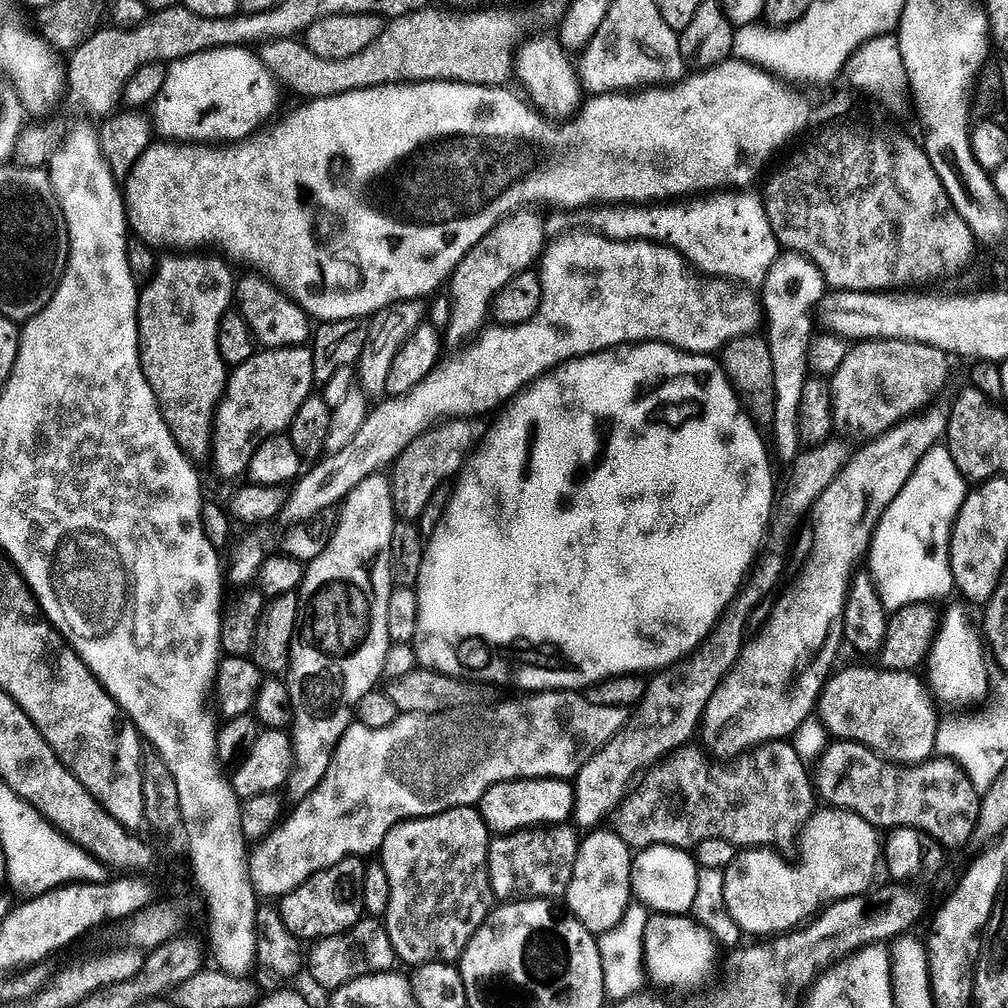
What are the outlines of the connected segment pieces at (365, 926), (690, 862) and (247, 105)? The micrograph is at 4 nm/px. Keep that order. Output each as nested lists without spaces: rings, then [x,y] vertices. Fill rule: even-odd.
[[[365,918],[358,921],[349,932],[343,932],[337,936],[331,936],[325,940],[317,940],[311,945],[310,951],[306,956],[306,971],[314,976],[315,981],[324,987],[329,994],[336,992],[340,988],[367,976],[376,976],[379,972],[393,971],[398,964],[398,957],[394,946],[390,942],[390,934],[388,928],[379,919]]]
[[[664,845],[641,849],[632,861],[633,897],[639,903],[644,904],[649,911],[656,914],[689,915],[692,912],[698,892],[699,871],[697,861],[687,849]]]
[[[244,46],[239,48],[215,48],[209,52],[194,54],[185,60],[173,60],[172,63],[168,65],[166,86],[162,86],[162,94],[158,94],[158,98],[154,105],[154,111],[156,111],[156,122],[154,121],[155,135],[163,138],[165,141],[179,142],[184,146],[207,146],[206,144],[210,143],[211,140],[226,140],[222,142],[243,141],[243,136],[250,135],[251,132],[255,130],[256,126],[271,114],[276,104],[276,90],[274,87],[276,87],[275,81],[268,72],[268,68],[265,66],[264,61],[260,59],[255,51],[252,52],[252,50]]]

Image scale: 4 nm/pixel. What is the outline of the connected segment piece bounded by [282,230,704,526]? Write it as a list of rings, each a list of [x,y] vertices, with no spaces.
[[[584,230],[574,233],[573,236],[564,236],[553,244],[551,241],[539,261],[538,275],[542,282],[544,301],[534,319],[519,324],[517,328],[485,327],[475,342],[464,350],[466,352],[460,360],[448,364],[446,362],[437,367],[421,384],[414,386],[410,394],[381,399],[377,403],[381,404],[377,408],[375,405],[357,437],[346,450],[333,451],[332,457],[329,455],[323,462],[309,467],[295,481],[282,513],[283,522],[290,524],[289,526],[300,526],[305,522],[315,521],[319,512],[343,505],[344,499],[362,482],[366,482],[366,478],[383,473],[389,466],[395,465],[400,455],[422,433],[429,432],[431,428],[449,418],[481,418],[480,416],[494,411],[495,408],[503,409],[509,401],[519,396],[525,388],[535,384],[540,377],[548,375],[570,360],[630,344],[650,344],[650,338],[658,334],[668,336],[670,342],[674,340],[680,352],[702,354],[704,300],[696,290],[696,286],[702,286],[702,278],[690,270],[684,257],[674,248],[649,243],[647,240],[628,243],[614,241],[595,231]]]

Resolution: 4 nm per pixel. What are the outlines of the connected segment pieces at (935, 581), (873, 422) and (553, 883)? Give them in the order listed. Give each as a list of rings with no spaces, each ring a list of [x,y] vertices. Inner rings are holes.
[[[937,446],[929,450],[926,458],[922,458],[910,482],[902,486],[902,494],[898,494],[898,498],[890,502],[886,514],[882,514],[880,524],[876,528],[876,535],[870,540],[870,557],[872,556],[870,575],[876,581],[876,589],[882,598],[884,609],[890,614],[912,604],[931,605],[932,600],[953,595],[956,583],[950,566],[952,528],[956,525],[960,508],[964,504],[964,499],[968,497],[969,491],[969,485],[958,470],[950,450],[946,446]]]
[[[865,340],[857,343],[849,349],[842,366],[830,376],[835,431],[840,434],[853,432],[856,436],[864,436],[863,438],[884,435],[900,421],[929,407],[939,397],[936,395],[943,390],[944,383],[948,380],[948,362],[950,356],[934,346],[896,340]]]
[[[572,826],[525,828],[522,832],[500,834],[488,846],[488,873],[493,897],[500,902],[547,900],[567,897],[581,837]]]

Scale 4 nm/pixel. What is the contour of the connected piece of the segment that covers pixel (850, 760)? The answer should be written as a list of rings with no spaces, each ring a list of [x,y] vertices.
[[[836,740],[829,743],[815,761],[814,787],[817,797],[825,805],[858,814],[866,822],[870,822],[874,829],[913,828],[924,833],[929,841],[935,842],[944,850],[966,847],[980,827],[981,793],[976,792],[967,774],[951,758],[933,758],[925,764],[900,769],[888,764],[876,752],[871,752],[858,742]]]

